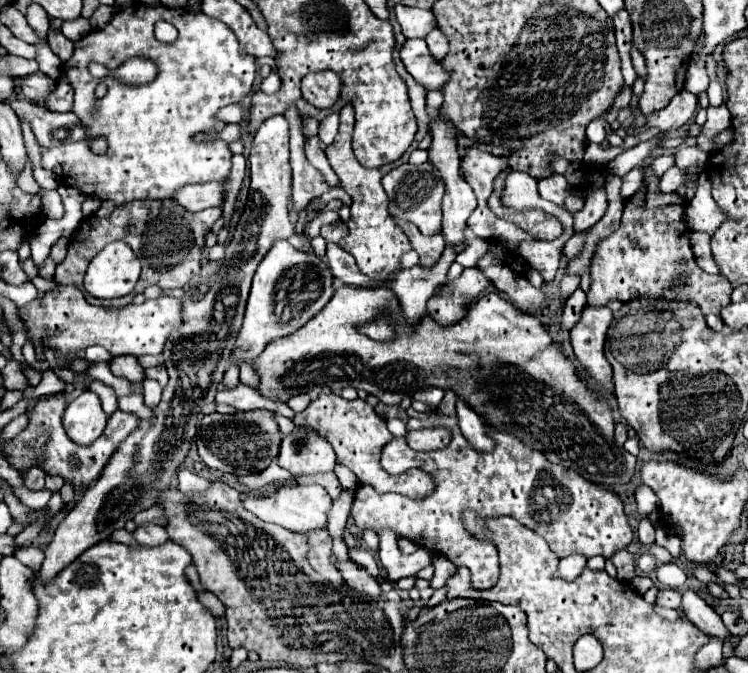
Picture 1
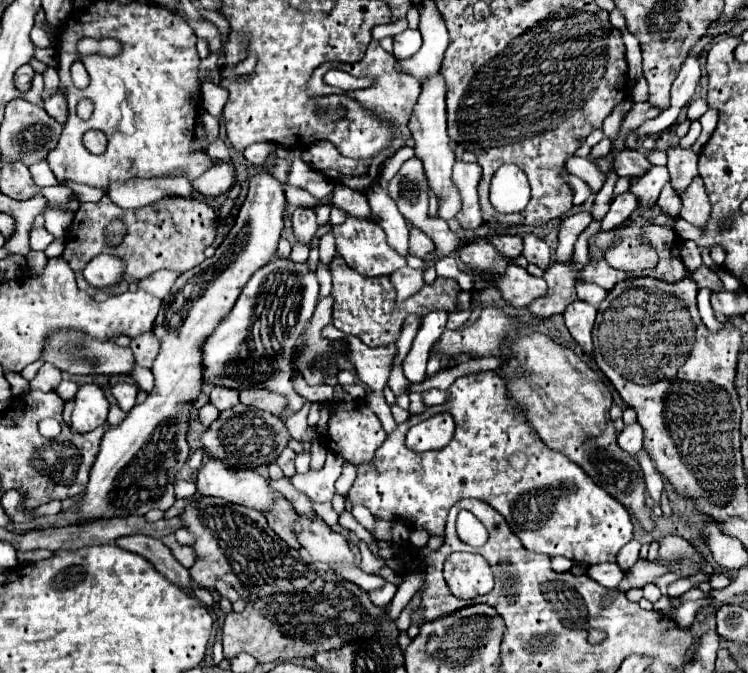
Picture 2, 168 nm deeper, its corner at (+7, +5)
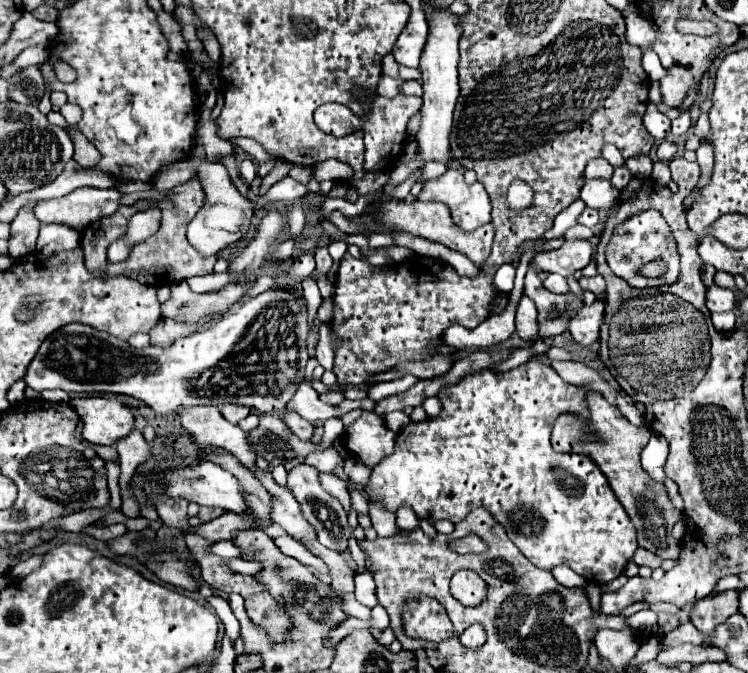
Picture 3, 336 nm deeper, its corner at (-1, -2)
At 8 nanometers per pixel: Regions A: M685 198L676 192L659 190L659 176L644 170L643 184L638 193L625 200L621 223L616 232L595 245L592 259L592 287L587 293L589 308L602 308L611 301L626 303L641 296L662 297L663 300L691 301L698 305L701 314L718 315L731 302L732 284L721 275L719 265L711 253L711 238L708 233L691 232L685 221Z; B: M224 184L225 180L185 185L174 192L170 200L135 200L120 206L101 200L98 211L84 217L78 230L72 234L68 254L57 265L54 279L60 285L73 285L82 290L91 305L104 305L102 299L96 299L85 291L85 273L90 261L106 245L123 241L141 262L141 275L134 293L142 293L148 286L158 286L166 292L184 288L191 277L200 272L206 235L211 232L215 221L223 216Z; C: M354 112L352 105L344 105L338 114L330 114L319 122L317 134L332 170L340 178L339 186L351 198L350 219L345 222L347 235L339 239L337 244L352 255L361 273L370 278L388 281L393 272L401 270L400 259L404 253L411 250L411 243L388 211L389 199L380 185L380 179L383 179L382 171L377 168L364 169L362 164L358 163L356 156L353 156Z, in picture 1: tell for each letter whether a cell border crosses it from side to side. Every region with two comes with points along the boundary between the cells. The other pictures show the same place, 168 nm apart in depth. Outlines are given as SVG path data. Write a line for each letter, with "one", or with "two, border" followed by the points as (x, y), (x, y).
A: two, border (691, 232), (689, 234), (689, 242), (695, 262), (705, 272), (720, 275)
B: two, border (171, 199), (190, 211), (216, 206), (220, 208)
C: two, border (338, 114), (337, 132), (333, 140), (324, 147)

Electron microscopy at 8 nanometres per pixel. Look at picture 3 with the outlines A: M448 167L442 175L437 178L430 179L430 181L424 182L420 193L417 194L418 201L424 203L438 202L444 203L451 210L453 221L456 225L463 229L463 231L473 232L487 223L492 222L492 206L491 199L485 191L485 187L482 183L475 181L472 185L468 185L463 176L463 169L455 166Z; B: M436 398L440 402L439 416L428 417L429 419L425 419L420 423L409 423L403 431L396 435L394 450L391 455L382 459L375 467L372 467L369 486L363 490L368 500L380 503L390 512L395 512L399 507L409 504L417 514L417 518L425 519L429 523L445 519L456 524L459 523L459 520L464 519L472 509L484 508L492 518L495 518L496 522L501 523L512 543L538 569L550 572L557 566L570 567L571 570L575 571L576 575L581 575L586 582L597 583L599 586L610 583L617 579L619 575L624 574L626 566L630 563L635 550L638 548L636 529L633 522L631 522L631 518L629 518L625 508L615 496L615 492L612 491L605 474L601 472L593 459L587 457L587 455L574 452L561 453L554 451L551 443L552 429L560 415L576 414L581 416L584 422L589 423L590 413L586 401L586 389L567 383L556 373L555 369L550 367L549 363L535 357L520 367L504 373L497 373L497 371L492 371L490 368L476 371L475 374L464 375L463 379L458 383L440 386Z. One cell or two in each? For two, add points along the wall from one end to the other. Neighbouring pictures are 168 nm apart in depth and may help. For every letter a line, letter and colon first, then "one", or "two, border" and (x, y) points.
A: one
B: one

